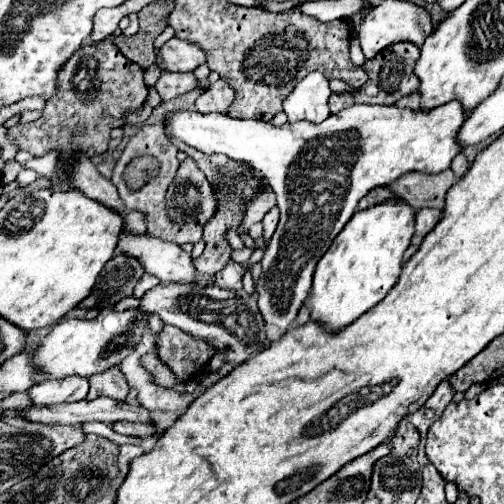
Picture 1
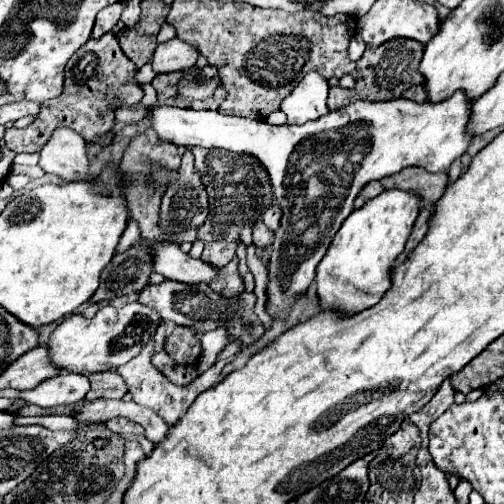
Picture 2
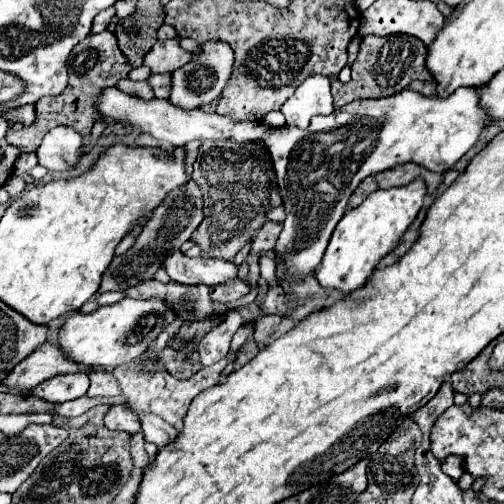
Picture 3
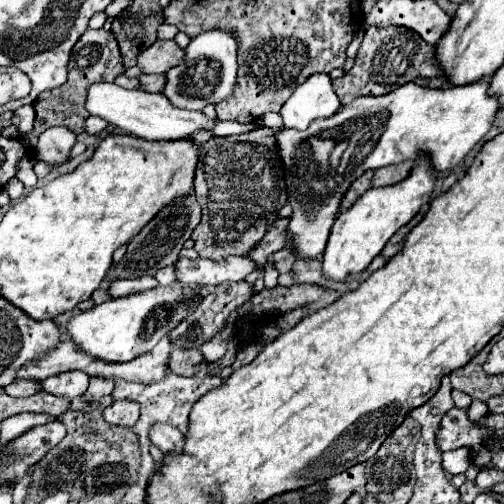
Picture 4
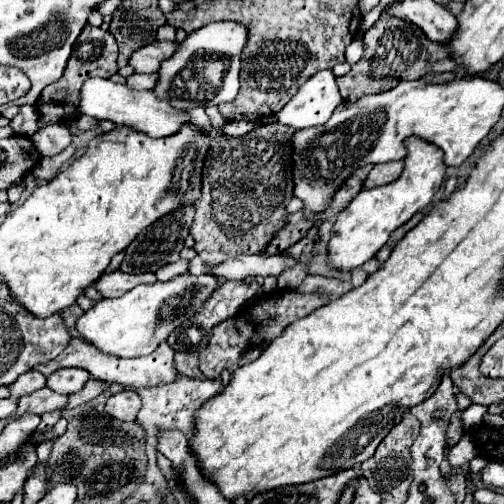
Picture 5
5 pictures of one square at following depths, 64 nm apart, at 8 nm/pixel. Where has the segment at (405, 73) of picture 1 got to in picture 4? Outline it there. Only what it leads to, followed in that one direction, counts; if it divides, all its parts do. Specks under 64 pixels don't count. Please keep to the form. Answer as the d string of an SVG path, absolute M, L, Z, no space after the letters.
M372 26L364 34L364 42L362 42L362 46L358 50L358 58L356 58L352 70L344 78L334 80L334 90L336 90L338 98L340 98L340 102L348 104L358 96L382 96L382 94L388 94L394 88L416 80L418 76L432 78L432 76L440 76L440 74L442 74L442 66L436 60L436 48L432 44L424 42L420 34L410 32L410 28L376 28L376 26Z

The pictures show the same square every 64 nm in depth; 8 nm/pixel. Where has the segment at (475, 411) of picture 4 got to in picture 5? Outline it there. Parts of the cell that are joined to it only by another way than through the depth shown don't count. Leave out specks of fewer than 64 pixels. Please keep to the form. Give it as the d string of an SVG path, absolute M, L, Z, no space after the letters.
M472 403L467 409L462 411L462 421L466 433L474 433L481 426L487 409L487 406Z

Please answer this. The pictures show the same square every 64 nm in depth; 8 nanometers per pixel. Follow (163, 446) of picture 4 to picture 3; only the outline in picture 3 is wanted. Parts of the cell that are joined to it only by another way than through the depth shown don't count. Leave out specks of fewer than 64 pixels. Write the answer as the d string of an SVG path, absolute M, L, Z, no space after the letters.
M136 412L136 414L140 418L140 422L142 422L146 442L154 442L158 448L162 448L162 446L170 444L172 440L176 440L178 430L172 424L160 420L154 414L144 414L144 412Z

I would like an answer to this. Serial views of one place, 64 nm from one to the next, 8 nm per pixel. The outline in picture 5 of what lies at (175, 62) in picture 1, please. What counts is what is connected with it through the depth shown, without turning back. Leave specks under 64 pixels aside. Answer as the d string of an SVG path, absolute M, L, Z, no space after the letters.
M152 42L144 48L138 48L128 64L134 68L134 72L156 72L160 62L170 58L176 50L176 42Z

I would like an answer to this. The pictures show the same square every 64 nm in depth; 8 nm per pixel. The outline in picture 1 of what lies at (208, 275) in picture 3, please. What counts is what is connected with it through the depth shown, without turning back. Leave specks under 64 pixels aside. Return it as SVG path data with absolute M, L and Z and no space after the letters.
M124 226L120 232L118 248L128 256L136 256L142 262L144 270L158 276L164 284L196 280L196 266L190 254L172 242L164 242L146 234L132 236Z

